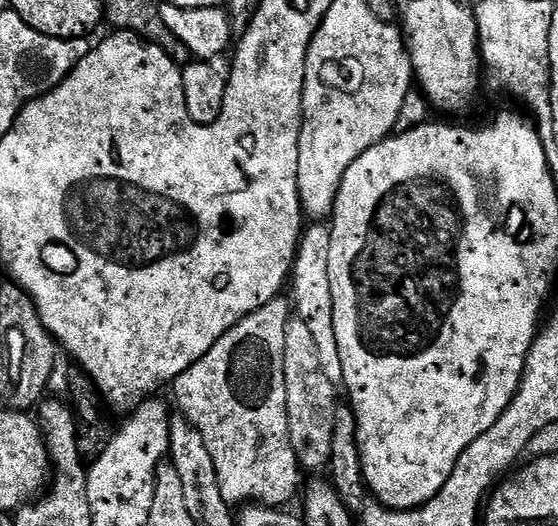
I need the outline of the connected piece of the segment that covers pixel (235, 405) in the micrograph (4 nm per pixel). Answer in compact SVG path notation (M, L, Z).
M283 298L270 300L268 304L261 306L261 310L249 314L241 322L237 322L237 326L229 329L213 346L213 350L209 350L209 354L205 354L196 364L189 366L189 370L185 370L185 374L178 376L173 385L175 396L179 399L178 411L190 418L192 426L203 437L205 446L208 447L209 454L212 455L213 465L216 466L221 494L224 495L225 502L230 506L237 506L237 504L243 506L248 502L258 502L263 506L287 506L283 504L289 503L295 495L296 499L301 492L301 484L299 488L299 475L301 475L299 460L293 454L293 446L289 442L289 418L287 417L287 403L285 402L285 370L283 369L287 321L292 319L292 316L293 312L291 312L290 306L283 301Z

